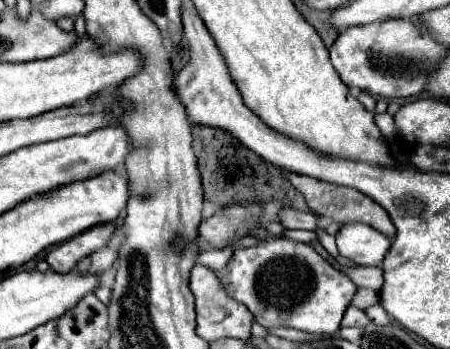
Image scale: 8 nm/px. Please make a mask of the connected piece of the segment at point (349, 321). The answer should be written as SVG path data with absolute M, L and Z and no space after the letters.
M348 307L346 313L344 313L344 319L342 319L342 327L366 327L370 323L368 315L356 307Z

